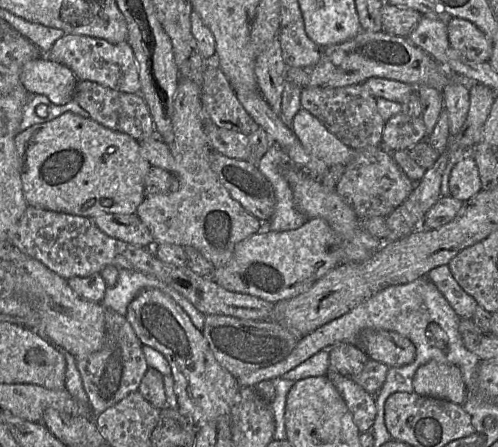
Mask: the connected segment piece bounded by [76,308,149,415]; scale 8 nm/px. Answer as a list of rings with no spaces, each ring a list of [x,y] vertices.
[[[105,308],[105,339],[102,347],[86,357],[76,358],[82,386],[94,414],[102,413],[129,393],[137,391],[149,368],[142,345],[125,316]]]

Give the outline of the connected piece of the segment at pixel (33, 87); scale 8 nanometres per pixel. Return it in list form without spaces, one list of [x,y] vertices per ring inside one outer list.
[[[45,55],[23,66],[20,81],[30,94],[45,95],[53,104],[64,105],[73,99],[78,79],[66,65]]]

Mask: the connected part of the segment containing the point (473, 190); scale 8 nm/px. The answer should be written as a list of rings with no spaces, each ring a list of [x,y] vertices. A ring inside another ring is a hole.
[[[470,154],[464,155],[451,169],[449,194],[452,198],[465,202],[481,190],[477,166]]]

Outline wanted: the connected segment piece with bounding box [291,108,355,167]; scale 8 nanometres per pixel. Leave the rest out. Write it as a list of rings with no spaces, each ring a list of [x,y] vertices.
[[[303,108],[293,117],[291,130],[310,154],[324,161],[329,167],[346,166],[354,156],[355,149],[343,144]]]

